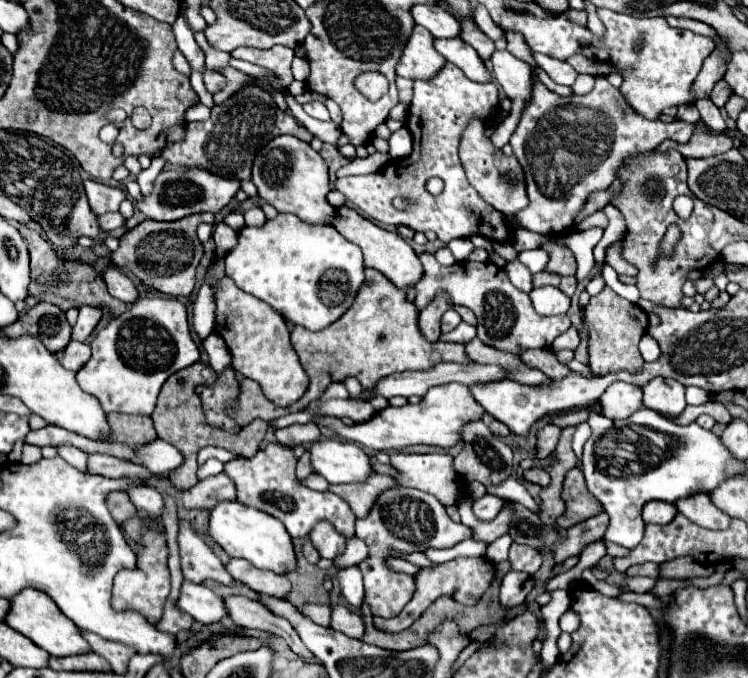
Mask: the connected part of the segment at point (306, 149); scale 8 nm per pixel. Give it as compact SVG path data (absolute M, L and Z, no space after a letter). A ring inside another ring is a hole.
M281 135L263 147L253 163L253 183L263 201L273 205L279 213L293 213L311 225L331 225L337 217L337 207L327 201L329 167L323 157L311 149L309 143Z

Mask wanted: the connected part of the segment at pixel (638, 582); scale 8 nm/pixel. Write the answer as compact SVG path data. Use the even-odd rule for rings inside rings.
M627 577L623 583L623 589L635 591L635 593L647 593L655 585L655 579L651 577Z

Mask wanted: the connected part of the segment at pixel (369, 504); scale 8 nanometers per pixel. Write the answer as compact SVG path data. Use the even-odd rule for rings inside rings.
M373 475L373 479L369 479L369 483L331 485L329 491L339 495L341 499L345 499L357 517L365 517L377 503L379 495L393 487L399 487L399 483L395 479L391 479L387 475Z

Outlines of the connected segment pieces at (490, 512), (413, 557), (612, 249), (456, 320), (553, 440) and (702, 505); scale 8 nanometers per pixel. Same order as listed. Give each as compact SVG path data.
M483 495L481 499L477 499L473 503L473 513L479 521L491 521L497 517L497 513L501 511L503 507L503 499L497 497L497 495Z
M413 552L411 554L397 554L399 558L409 561L420 567L430 567L434 565L422 552Z
M618 240L605 251L605 261L619 273L619 275L637 275L637 267L627 263L627 259L621 255L622 242Z
M449 309L449 311L443 313L443 325L441 325L441 329L443 329L443 333L447 333L447 331L455 329L459 323L461 323L461 317L457 315L457 311Z
M545 425L543 431L537 433L537 457L547 457L549 453L553 453L553 449L559 443L559 437L561 437L561 427Z
M693 495L693 499L679 499L675 507L689 521L707 529L727 529L731 523L731 517L717 509L711 503L709 495Z

